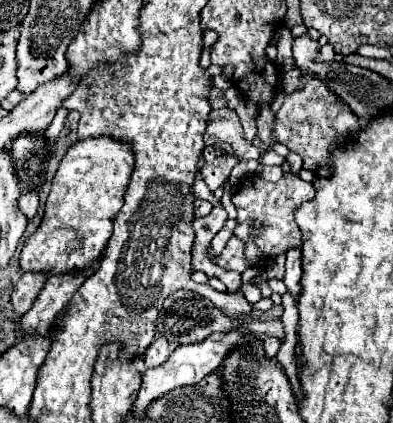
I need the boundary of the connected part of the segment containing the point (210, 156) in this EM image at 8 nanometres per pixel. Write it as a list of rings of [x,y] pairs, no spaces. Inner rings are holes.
[[[207,146],[203,150],[203,160],[205,160],[205,164],[201,168],[201,174],[203,174],[203,180],[211,192],[215,192],[227,180],[233,166],[239,162],[239,158],[233,154],[217,156],[215,146]]]

